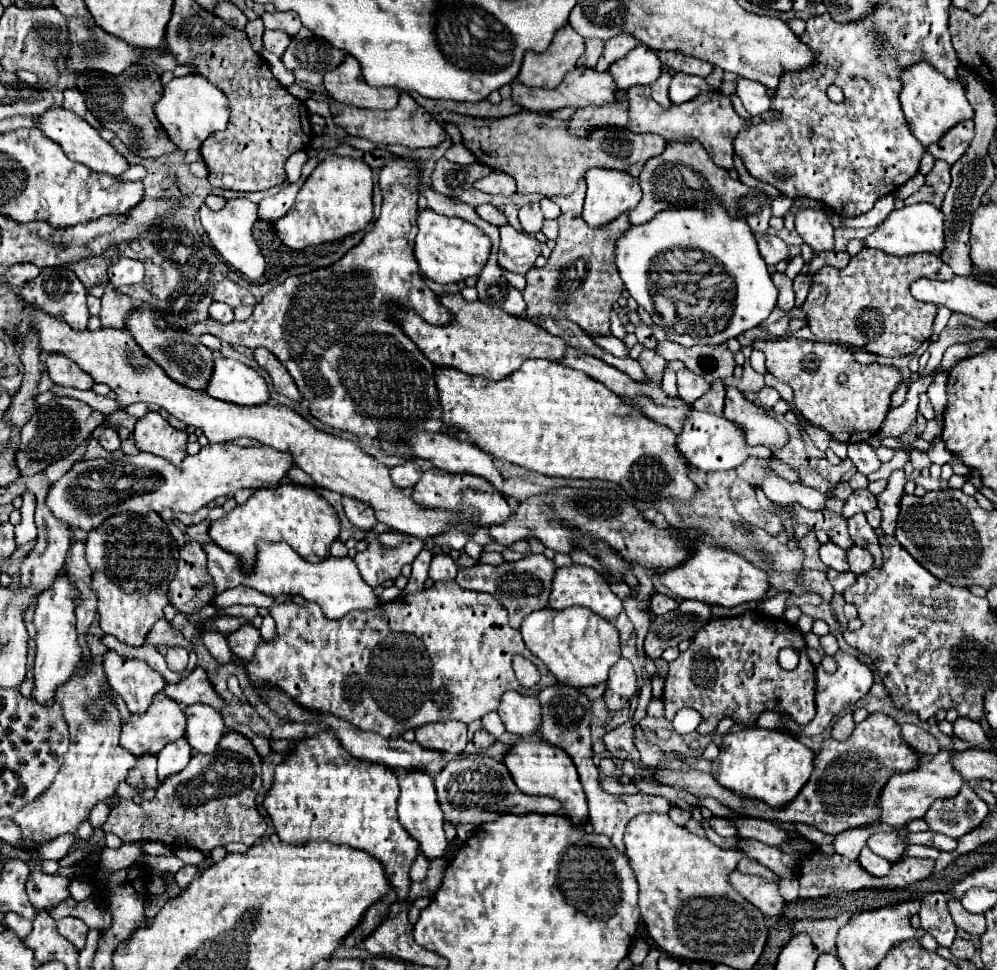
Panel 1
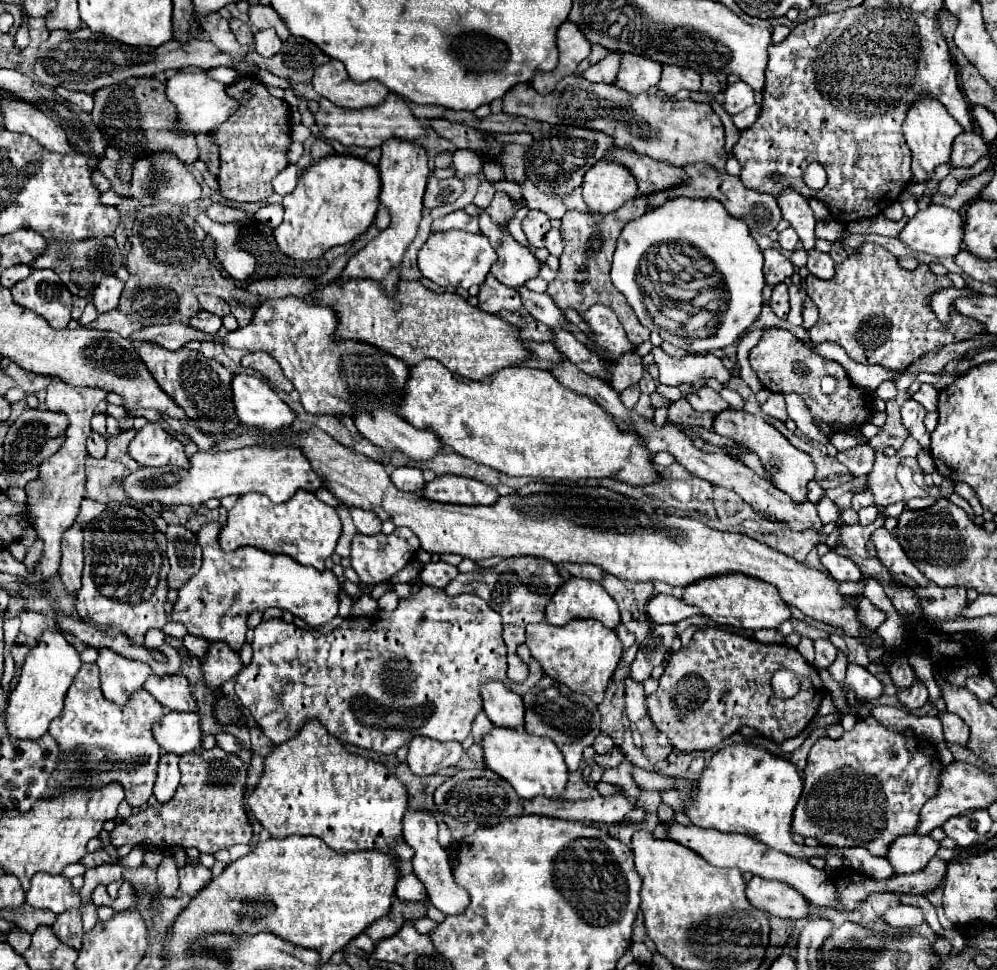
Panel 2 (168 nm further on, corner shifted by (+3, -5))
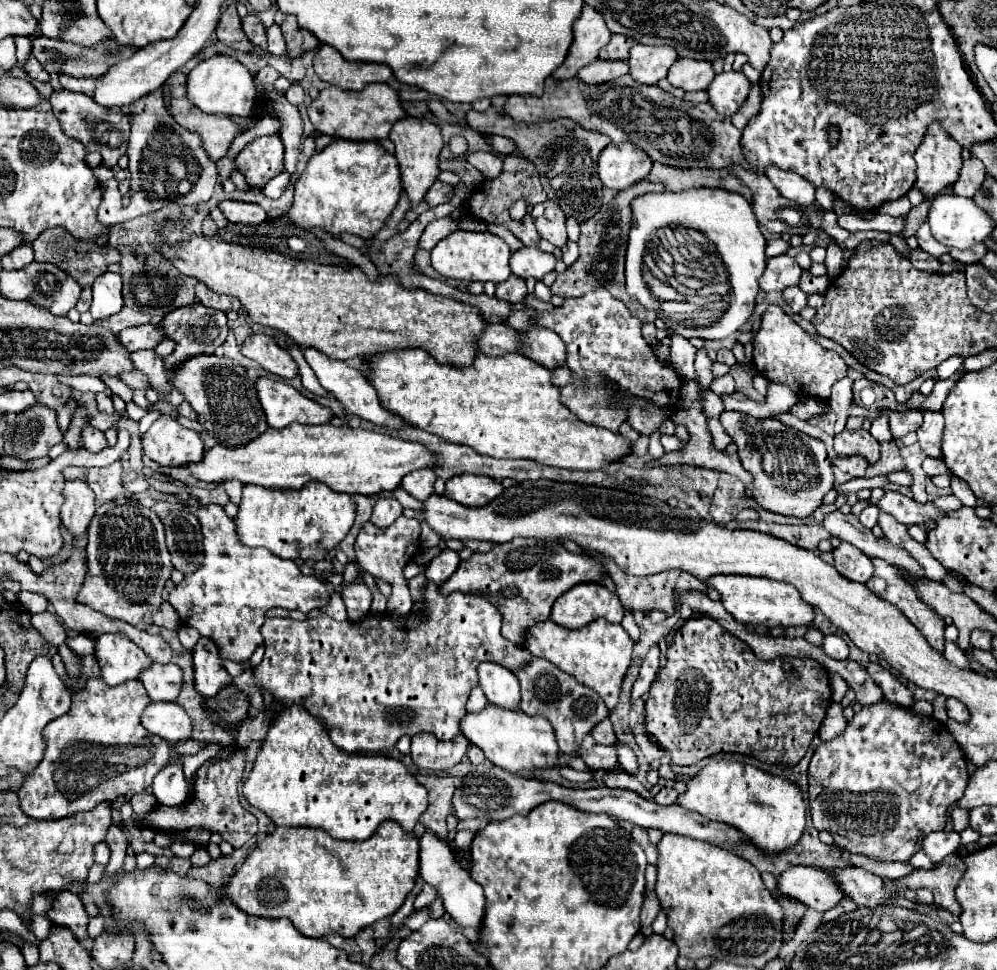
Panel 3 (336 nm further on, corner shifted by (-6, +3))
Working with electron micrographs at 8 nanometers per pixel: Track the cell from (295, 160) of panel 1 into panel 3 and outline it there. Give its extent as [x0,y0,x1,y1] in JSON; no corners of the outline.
[262,171,290,199]

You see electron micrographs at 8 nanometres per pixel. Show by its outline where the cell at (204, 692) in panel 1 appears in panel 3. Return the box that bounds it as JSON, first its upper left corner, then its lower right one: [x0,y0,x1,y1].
[138,663,182,701]

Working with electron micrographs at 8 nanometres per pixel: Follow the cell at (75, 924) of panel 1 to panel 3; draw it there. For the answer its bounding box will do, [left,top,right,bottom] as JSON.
[48,891,88,939]

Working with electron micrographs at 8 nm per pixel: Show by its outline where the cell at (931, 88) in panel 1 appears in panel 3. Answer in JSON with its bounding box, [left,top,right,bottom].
[914,123,962,199]

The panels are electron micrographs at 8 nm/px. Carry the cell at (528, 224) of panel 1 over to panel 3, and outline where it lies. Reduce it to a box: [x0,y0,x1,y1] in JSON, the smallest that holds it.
[530,201,568,249]

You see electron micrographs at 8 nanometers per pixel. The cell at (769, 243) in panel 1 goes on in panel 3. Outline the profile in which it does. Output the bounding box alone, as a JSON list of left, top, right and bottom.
[758,255,802,291]

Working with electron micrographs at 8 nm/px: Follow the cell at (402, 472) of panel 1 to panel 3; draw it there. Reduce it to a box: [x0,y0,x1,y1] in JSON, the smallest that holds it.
[402,469,436,501]

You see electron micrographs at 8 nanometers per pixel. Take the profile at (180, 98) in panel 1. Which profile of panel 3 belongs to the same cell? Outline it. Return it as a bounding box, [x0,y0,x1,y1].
[188,55,258,117]

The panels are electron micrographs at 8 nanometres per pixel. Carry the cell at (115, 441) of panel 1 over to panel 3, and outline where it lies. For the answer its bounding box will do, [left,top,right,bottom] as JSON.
[82,425,106,453]

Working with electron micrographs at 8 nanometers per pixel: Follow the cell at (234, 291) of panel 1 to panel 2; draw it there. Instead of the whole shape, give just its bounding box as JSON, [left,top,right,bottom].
[199,293,231,317]

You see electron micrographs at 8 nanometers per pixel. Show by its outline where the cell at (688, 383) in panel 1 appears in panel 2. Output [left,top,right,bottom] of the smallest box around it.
[685,385,729,413]

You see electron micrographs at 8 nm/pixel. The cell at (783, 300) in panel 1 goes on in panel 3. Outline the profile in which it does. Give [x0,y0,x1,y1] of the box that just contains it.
[782,287,806,313]

